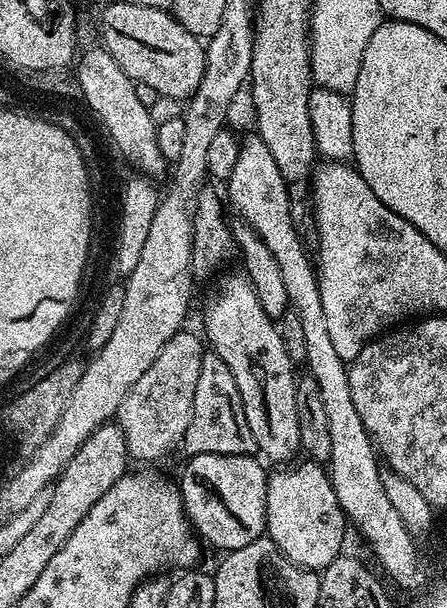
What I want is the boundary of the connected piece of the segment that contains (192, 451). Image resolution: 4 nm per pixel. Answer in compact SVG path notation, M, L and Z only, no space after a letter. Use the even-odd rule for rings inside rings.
M213 351L204 352L201 359L201 375L197 377L197 391L193 395L193 415L181 442L184 454L197 455L245 455L256 452L253 431L245 423L245 407L241 407L241 391L237 391L237 379L229 371L229 363Z

